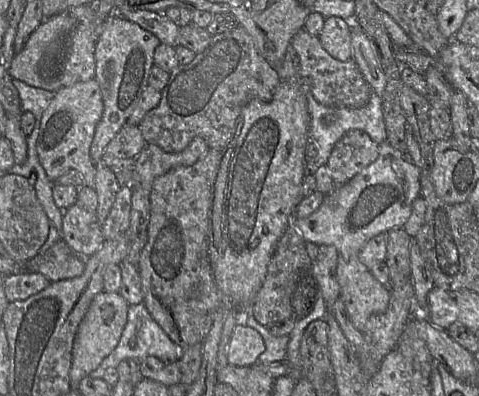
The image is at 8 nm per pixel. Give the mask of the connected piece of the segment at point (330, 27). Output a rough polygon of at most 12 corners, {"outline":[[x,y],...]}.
{"outline":[[325,18],[319,40],[333,58],[352,59],[351,27]]}

